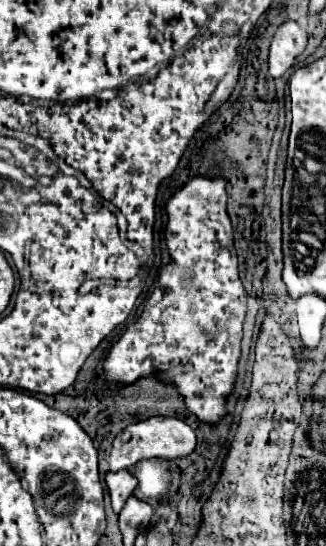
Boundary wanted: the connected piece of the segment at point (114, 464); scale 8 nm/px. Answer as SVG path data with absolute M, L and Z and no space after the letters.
M152 416L144 422L130 424L126 430L122 430L112 444L112 452L110 452L108 460L110 460L110 470L118 472L118 470L126 470L146 458L178 460L178 458L192 454L194 448L196 448L196 434L186 422L182 422L178 418L168 418L168 416Z

